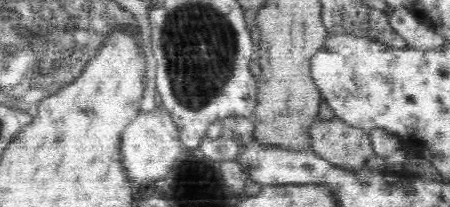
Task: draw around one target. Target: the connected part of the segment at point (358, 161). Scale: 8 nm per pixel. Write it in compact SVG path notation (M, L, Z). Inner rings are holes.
M334 117L331 121L314 120L310 129L310 149L329 163L345 170L381 170L385 168L385 158L378 157L371 149L369 135L364 129L353 127L344 120Z

